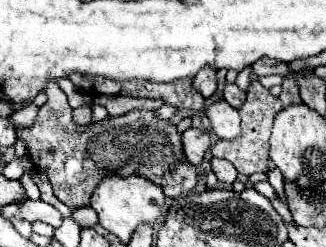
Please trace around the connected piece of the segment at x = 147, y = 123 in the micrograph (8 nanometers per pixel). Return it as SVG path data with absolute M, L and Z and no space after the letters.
M48 83L48 103L40 107L32 127L16 127L18 137L26 145L36 171L46 173L54 195L68 207L90 207L90 197L100 179L108 175L138 175L164 189L166 197L190 193L198 183L196 167L184 159L180 133L164 119L156 119L154 111L130 111L120 117L106 117L100 123L76 127L72 123L72 107L66 103L64 91L56 83Z

